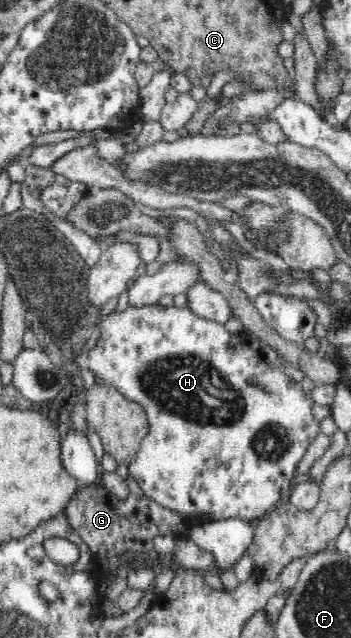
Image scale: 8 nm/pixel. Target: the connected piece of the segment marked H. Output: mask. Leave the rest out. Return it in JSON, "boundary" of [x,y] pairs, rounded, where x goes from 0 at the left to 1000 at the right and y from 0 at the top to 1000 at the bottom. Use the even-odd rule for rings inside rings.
{"boundary":[[[450,473],[405,483],[376,483],[376,480],[368,476],[365,483],[359,483],[359,486],[348,486],[348,489],[330,489],[330,486],[325,486],[325,489],[308,492],[308,495],[291,495],[285,502],[279,500],[271,505],[271,516],[276,517],[276,524],[285,524],[276,525],[274,542],[265,547],[254,547],[236,541],[234,549],[222,555],[205,558],[205,566],[222,571],[234,580],[265,582],[271,588],[296,594],[293,602],[316,603],[319,607],[330,608],[336,614],[353,619],[353,622],[370,624],[370,629],[393,630],[393,633],[405,635],[405,639],[413,641],[413,647],[425,661],[425,676],[422,680],[416,680],[416,683],[402,690],[387,715],[379,718],[376,724],[365,727],[370,746],[376,746],[376,749],[393,755],[413,777],[430,781],[456,793],[516,806],[521,812],[553,812],[553,809],[570,809],[570,815],[581,812],[587,818],[632,815],[638,812],[681,812],[684,815],[707,817],[732,815],[741,812],[741,809],[746,809],[746,806],[758,806],[758,803],[769,801],[769,796],[778,796],[781,790],[789,790],[803,782],[821,781],[835,765],[838,755],[849,752],[843,743],[838,743],[838,740],[843,740],[843,730],[849,730],[849,724],[860,721],[872,705],[877,705],[883,696],[892,694],[892,690],[900,688],[912,679],[906,672],[909,661],[895,657],[895,649],[889,649],[892,630],[883,627],[883,622],[872,619],[860,603],[829,596],[821,588],[809,586],[803,578],[795,578],[792,575],[775,577],[775,574],[766,574],[758,569],[758,564],[746,561],[746,552],[724,550],[724,547],[735,549],[735,544],[724,544],[724,541],[718,545],[712,544],[712,527],[701,527],[698,522],[670,525],[667,520],[647,520],[638,509],[615,506],[604,502],[593,502],[587,498],[573,498],[536,481],[504,483],[499,478],[459,480]]]}

